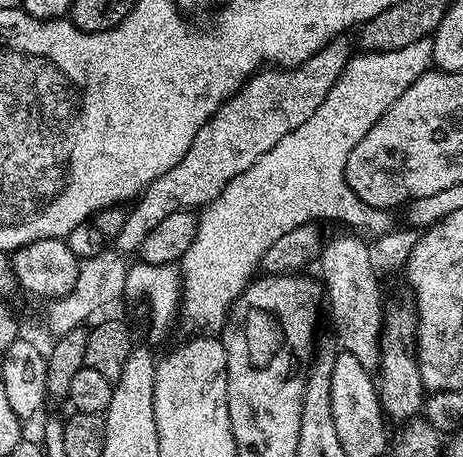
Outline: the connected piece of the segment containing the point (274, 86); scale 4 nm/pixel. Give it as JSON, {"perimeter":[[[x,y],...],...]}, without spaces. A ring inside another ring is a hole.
{"perimeter":[[[343,38],[331,41],[320,52],[313,54],[313,58],[301,62],[295,68],[267,66],[256,72],[234,96],[226,100],[217,112],[207,119],[201,130],[197,130],[193,146],[185,150],[185,158],[181,158],[181,162],[173,166],[173,170],[165,170],[161,178],[157,178],[144,192],[139,193],[137,199],[130,205],[131,213],[124,218],[123,225],[119,228],[118,251],[123,254],[138,253],[141,242],[145,242],[145,234],[149,234],[149,230],[153,230],[157,222],[169,218],[169,214],[202,209],[213,198],[217,198],[217,194],[233,178],[245,174],[245,170],[249,170],[249,166],[253,166],[253,162],[257,162],[261,154],[273,150],[273,146],[277,146],[277,142],[281,142],[285,134],[297,130],[301,122],[313,118],[313,110],[317,110],[317,106],[325,102],[325,94],[333,90],[333,82],[337,82],[341,70],[345,70],[347,61],[353,55],[353,49],[345,41]]]}

